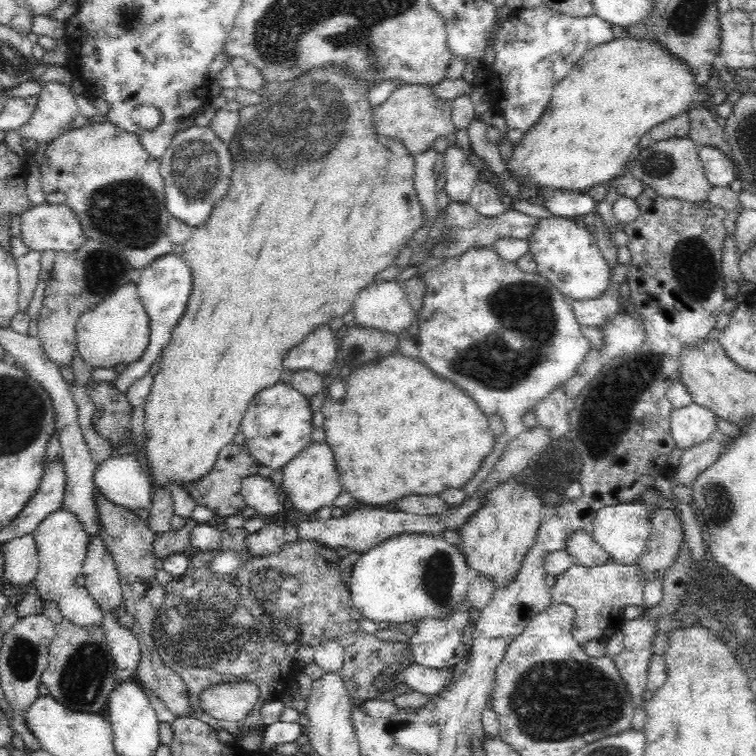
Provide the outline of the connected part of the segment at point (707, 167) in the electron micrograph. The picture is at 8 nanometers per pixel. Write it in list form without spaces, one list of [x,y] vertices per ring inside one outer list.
[[[703,146],[698,156],[704,165],[704,175],[712,186],[729,187],[736,179],[734,165],[720,149],[714,146]]]

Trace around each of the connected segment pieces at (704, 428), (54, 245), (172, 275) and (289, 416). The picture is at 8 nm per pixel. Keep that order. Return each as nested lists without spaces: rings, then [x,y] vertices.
[[[694,402],[673,409],[669,427],[675,446],[688,450],[718,434],[720,419],[708,408]]]
[[[44,201],[24,211],[20,222],[21,238],[30,251],[74,252],[86,239],[77,216],[65,204]]]
[[[173,253],[165,254],[158,258],[153,264],[150,264],[142,271],[140,282],[136,285],[139,298],[142,300],[146,313],[150,320],[150,342],[146,352],[136,362],[126,365],[126,369],[114,380],[114,387],[120,393],[126,395],[130,386],[146,374],[154,360],[158,360],[163,348],[166,348],[167,342],[172,338],[172,330],[182,318],[186,304],[192,294],[192,276],[191,269],[188,268],[180,255]]]
[[[289,382],[263,389],[251,401],[240,424],[250,455],[258,461],[259,466],[268,466],[271,470],[282,469],[311,442],[312,414],[309,400]]]

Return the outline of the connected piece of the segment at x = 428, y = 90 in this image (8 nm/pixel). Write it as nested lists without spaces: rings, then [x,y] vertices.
[[[406,84],[398,86],[389,94],[387,100],[373,108],[372,124],[376,134],[390,140],[399,140],[413,155],[432,147],[438,136],[455,132],[451,119],[451,101],[436,98],[431,86]]]

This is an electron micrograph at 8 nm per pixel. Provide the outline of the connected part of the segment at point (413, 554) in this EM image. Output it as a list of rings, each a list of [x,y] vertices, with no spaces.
[[[400,534],[400,536],[392,536],[388,540],[382,541],[380,544],[374,545],[369,551],[361,553],[354,563],[350,577],[346,577],[350,598],[353,604],[353,610],[356,616],[369,618],[375,623],[380,622],[416,622],[426,617],[447,617],[452,609],[459,607],[464,600],[466,600],[467,590],[470,584],[470,576],[468,576],[468,564],[466,562],[466,556],[462,551],[454,544],[446,544],[446,541],[442,540],[440,535],[430,534]]]

